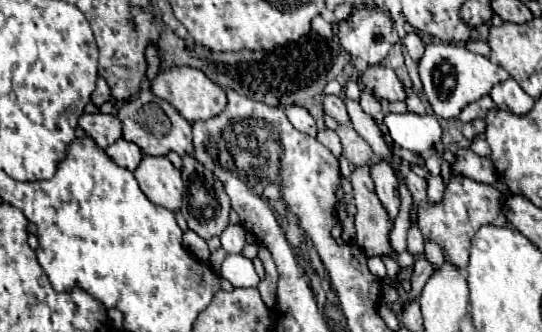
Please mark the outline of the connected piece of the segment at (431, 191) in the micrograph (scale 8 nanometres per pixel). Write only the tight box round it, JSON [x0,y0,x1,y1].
[412,166,444,204]

